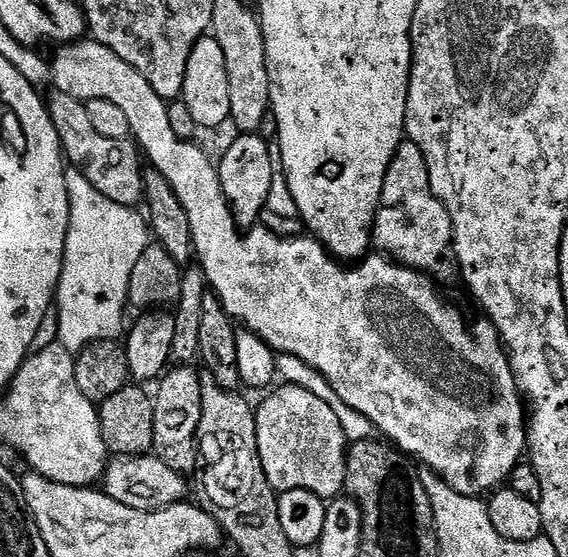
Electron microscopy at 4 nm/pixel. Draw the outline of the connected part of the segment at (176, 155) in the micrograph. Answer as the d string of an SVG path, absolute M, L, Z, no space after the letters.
M80 38L74 44L62 45L56 52L59 53L53 58L50 57L49 60L51 67L50 83L53 85L54 91L69 94L69 98L77 98L84 102L89 100L113 102L113 106L125 110L125 118L131 127L134 143L141 149L146 161L148 158L149 161L147 162L150 167L155 168L164 176L166 182L173 188L178 201L181 202L181 206L185 208L185 214L189 218L194 259L197 261L198 267L202 268L203 277L213 289L215 297L223 304L223 309L226 310L232 321L238 322L253 335L260 336L271 347L272 352L284 356L296 356L301 358L301 362L305 362L310 368L317 370L323 375L325 382L329 382L329 386L332 392L337 394L337 398L341 398L341 402L345 402L345 406L349 406L353 410L357 410L357 414L363 414L365 418L369 418L369 422L373 422L376 433L382 434L384 432L388 436L384 437L394 447L416 461L419 459L418 463L422 467L436 472L445 483L453 486L453 490L457 490L457 494L482 497L483 492L487 492L486 494L494 493L500 485L510 481L507 479L510 478L511 471L518 466L519 459L524 459L527 451L525 402L519 394L519 387L511 369L510 355L507 349L503 347L503 339L500 338L499 331L491 325L490 320L479 318L470 332L467 329L466 318L435 289L437 284L432 277L422 272L414 272L412 268L405 268L401 264L396 264L394 260L382 254L368 255L366 258L360 259L354 266L348 266L332 256L323 247L323 243L310 234L278 236L276 232L271 232L262 226L256 226L241 234L231 214L231 207L227 204L225 194L221 190L218 167L198 148L197 143L190 140L179 140L174 136L172 127L169 126L168 101L162 100L157 94L157 90L153 90L153 86L149 86L149 82L145 82L145 78L141 78L141 74L137 74L137 70L133 70L133 66L129 66L129 62L117 58L117 54L113 54L113 50L109 50L107 46L101 46L101 42L90 38Z

